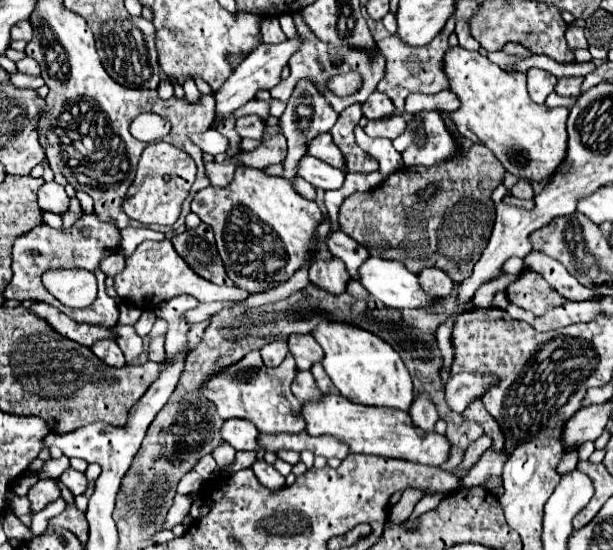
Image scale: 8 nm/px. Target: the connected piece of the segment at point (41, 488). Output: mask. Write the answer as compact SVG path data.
M39 479L27 493L33 511L41 511L49 501L57 499L59 495L61 495L61 489L57 479Z

